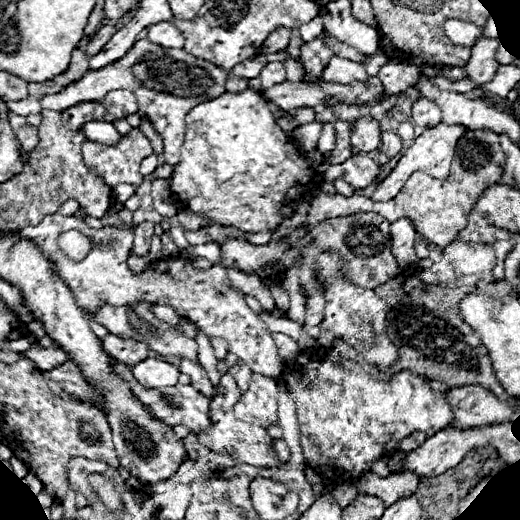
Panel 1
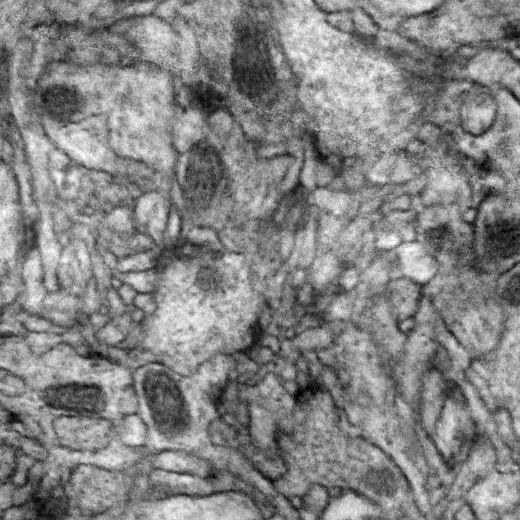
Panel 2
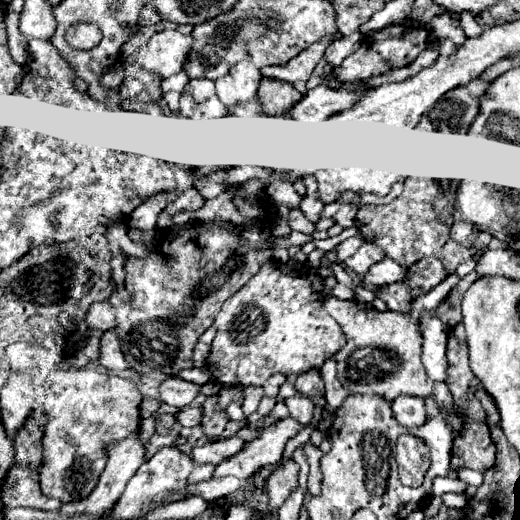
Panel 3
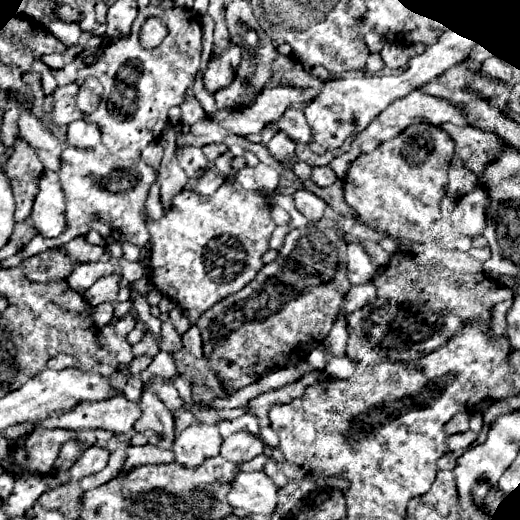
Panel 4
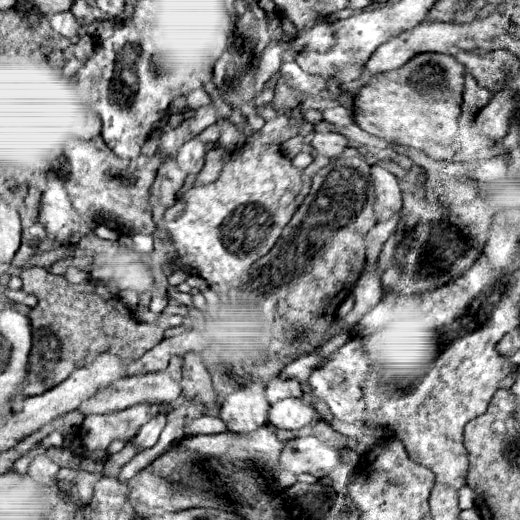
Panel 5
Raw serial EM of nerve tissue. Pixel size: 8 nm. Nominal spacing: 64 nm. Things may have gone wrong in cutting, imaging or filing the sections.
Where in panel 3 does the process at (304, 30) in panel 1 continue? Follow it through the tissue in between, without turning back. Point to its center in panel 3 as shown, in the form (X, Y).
(289, 515)

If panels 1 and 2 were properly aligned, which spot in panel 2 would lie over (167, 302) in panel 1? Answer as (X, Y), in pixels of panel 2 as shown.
(338, 286)

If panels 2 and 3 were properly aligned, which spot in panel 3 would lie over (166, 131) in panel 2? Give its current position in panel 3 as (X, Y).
(108, 381)

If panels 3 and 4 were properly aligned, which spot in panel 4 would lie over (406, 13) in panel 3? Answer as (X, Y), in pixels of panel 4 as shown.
(21, 484)

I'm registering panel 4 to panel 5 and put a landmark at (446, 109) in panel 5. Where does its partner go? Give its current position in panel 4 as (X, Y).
(431, 188)

